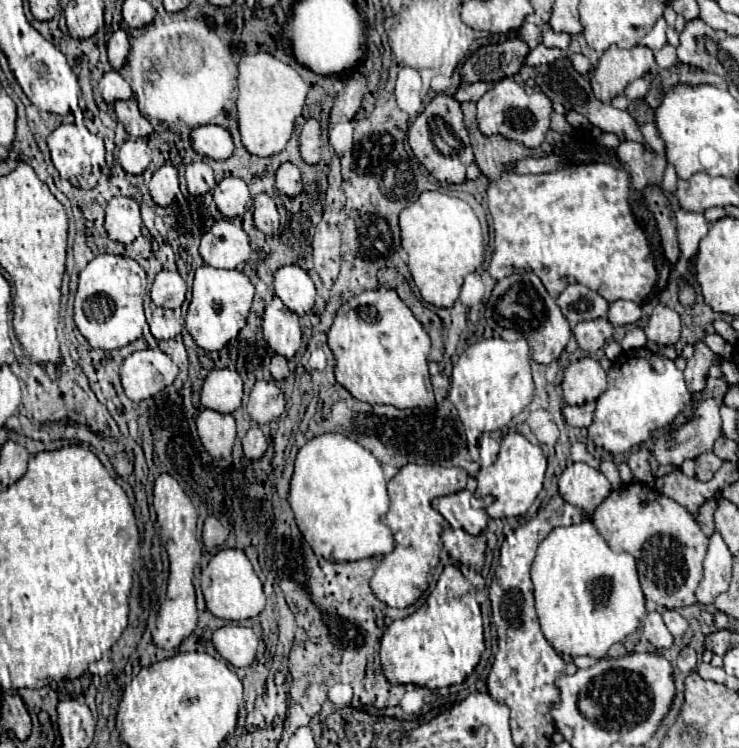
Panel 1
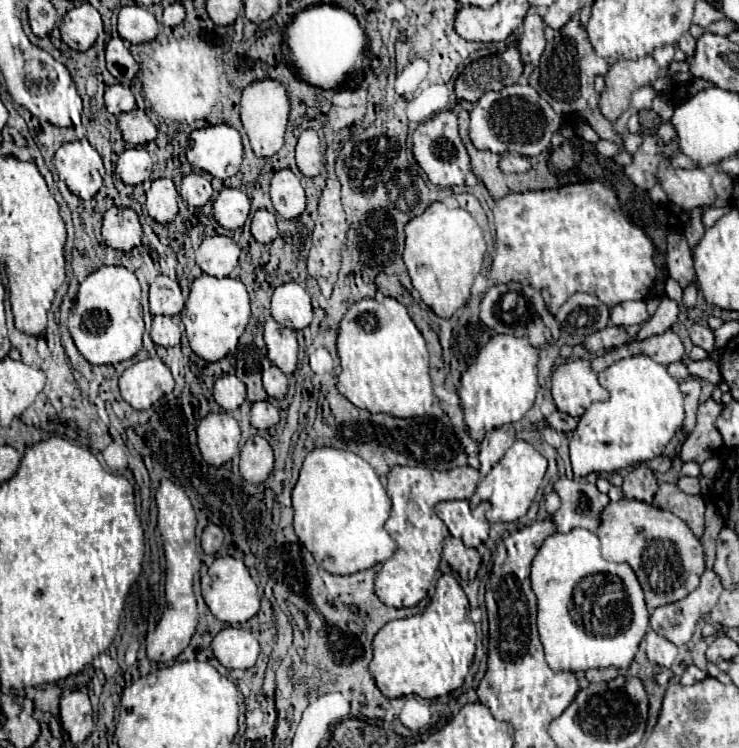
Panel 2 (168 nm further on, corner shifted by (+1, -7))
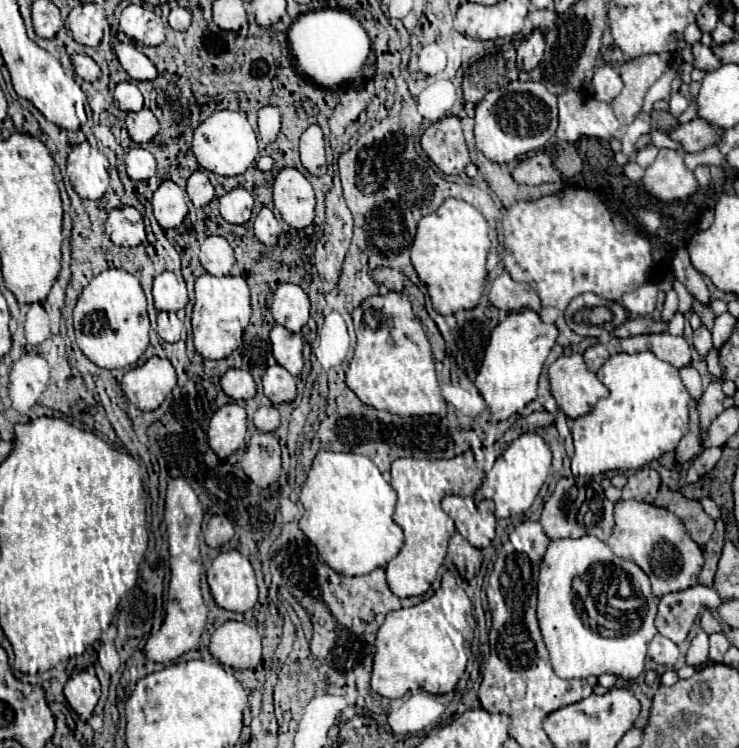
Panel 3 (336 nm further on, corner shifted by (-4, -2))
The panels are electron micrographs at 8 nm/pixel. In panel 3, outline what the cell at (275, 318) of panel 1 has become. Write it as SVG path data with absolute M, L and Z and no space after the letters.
M274 325L274 329L270 331L270 341L272 341L274 359L286 371L290 371L296 377L304 367L304 361L302 361L302 337L288 331L282 325Z

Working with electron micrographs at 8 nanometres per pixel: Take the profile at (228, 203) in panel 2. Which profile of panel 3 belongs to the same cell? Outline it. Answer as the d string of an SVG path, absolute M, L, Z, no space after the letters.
M242 187L232 189L220 197L220 215L234 225L246 223L252 215L252 207L254 207L252 195Z

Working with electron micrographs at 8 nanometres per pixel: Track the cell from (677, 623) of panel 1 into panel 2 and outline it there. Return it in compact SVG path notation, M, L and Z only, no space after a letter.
M707 570L701 576L701 584L683 600L663 604L651 614L651 628L671 640L675 646L683 646L691 640L693 630L701 616L709 614L717 604L719 594L723 592L721 582L713 570Z

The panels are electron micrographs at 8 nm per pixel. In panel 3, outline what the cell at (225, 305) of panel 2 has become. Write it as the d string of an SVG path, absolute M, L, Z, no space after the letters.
M204 273L196 279L196 299L192 311L194 347L204 359L224 359L242 343L242 331L250 319L250 291L240 275L214 277Z

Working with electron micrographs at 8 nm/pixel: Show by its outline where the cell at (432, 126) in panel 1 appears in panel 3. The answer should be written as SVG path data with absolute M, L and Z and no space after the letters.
M454 115L432 123L422 133L420 145L444 175L460 175L464 173L466 165L472 163L462 135L460 119Z

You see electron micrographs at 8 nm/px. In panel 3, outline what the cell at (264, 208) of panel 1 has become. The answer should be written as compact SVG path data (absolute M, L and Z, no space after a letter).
M262 207L254 221L254 233L264 245L276 245L280 235L280 223L268 207Z

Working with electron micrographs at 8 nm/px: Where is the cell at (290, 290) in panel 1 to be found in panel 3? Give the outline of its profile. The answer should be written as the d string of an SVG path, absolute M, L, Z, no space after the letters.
M282 283L274 293L270 311L276 323L284 325L292 333L300 333L310 317L310 299L300 285Z

